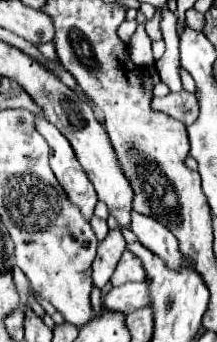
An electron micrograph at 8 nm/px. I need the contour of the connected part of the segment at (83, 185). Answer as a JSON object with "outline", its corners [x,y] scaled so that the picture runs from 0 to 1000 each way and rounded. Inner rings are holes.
{"outline":[[[203,345],[166,351],[166,374],[212,404],[221,427],[240,439],[230,485],[240,485],[240,503],[258,509],[276,544],[295,550],[313,585],[378,620],[378,632],[396,632],[396,643],[415,643],[433,632],[433,602],[452,591],[442,556],[433,556],[424,532],[406,526],[396,503],[378,497],[378,485],[359,480],[323,415],[295,409],[295,398],[267,386],[267,374],[249,374]]]}

